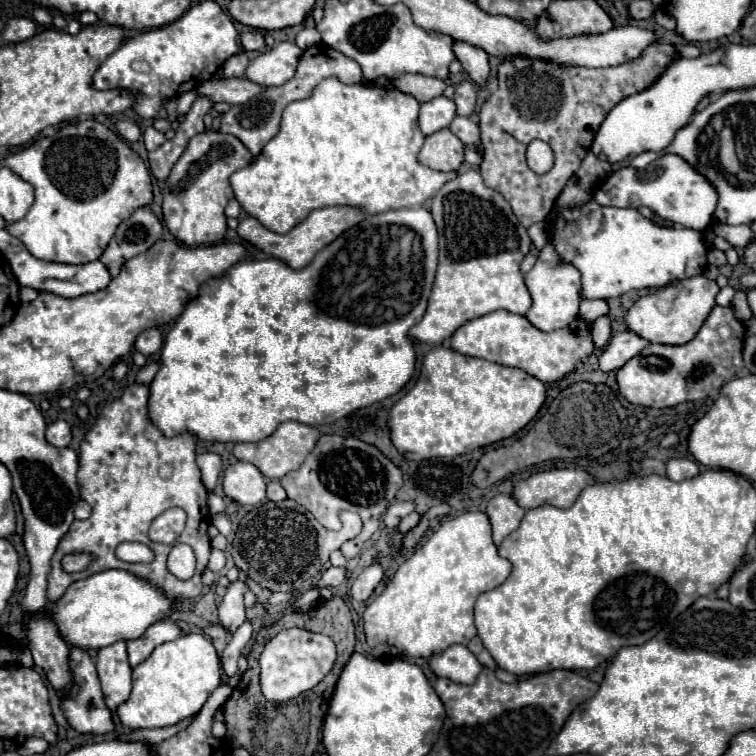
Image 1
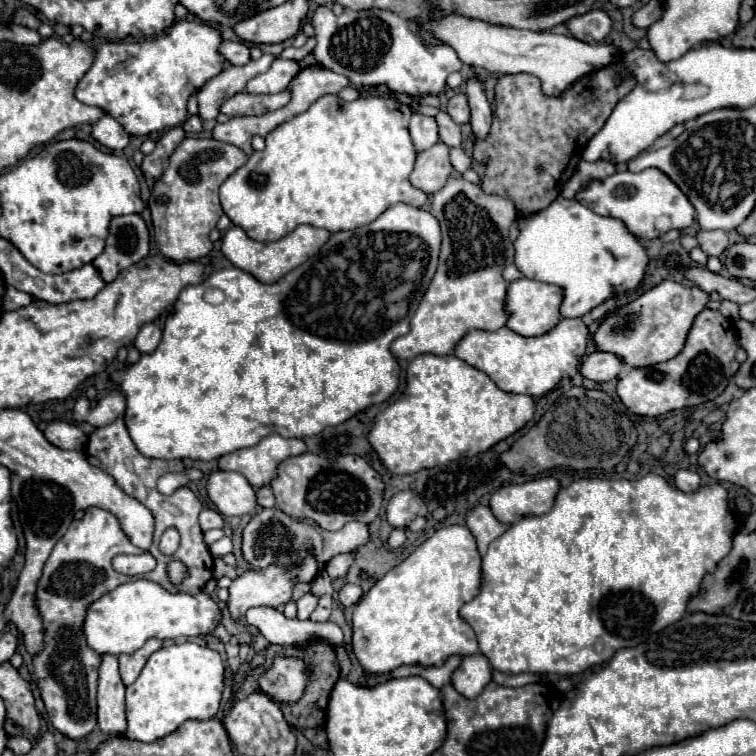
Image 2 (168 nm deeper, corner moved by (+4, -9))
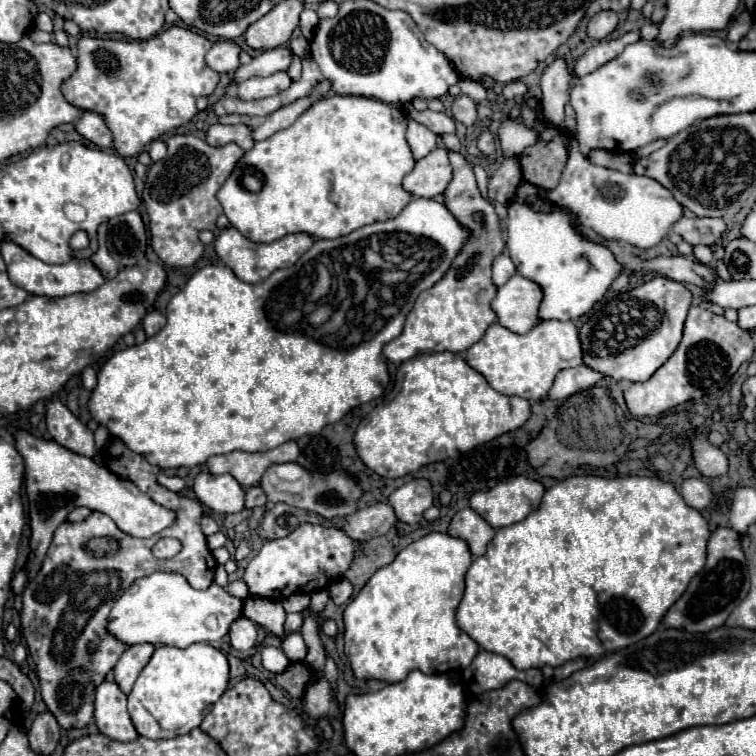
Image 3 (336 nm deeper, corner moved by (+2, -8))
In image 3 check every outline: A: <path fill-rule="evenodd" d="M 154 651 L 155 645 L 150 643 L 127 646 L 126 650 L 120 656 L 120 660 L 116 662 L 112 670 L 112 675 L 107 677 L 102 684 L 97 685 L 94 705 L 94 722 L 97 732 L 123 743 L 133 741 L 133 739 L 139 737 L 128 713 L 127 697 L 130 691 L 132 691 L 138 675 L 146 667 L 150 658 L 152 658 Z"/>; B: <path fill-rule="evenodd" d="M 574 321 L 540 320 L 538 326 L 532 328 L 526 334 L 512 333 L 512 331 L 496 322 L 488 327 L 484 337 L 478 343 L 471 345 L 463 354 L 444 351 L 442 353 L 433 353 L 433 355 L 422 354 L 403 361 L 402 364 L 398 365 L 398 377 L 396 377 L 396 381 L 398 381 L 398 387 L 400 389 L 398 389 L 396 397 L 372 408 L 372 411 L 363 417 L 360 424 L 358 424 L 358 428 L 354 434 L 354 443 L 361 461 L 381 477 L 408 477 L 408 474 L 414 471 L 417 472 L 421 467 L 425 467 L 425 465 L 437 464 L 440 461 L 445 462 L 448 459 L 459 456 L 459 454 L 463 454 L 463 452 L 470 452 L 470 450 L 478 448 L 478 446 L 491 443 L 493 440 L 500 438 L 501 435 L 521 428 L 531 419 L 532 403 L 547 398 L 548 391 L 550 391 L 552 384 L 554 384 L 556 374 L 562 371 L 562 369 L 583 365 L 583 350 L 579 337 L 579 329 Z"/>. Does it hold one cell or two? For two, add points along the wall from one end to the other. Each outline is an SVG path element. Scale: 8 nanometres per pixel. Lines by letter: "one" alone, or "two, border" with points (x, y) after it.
A: two, border (111, 675), (119, 687), (127, 694)
B: two, border (463, 354), (462, 357), (496, 390), (503, 394), (522, 396), (531, 403)

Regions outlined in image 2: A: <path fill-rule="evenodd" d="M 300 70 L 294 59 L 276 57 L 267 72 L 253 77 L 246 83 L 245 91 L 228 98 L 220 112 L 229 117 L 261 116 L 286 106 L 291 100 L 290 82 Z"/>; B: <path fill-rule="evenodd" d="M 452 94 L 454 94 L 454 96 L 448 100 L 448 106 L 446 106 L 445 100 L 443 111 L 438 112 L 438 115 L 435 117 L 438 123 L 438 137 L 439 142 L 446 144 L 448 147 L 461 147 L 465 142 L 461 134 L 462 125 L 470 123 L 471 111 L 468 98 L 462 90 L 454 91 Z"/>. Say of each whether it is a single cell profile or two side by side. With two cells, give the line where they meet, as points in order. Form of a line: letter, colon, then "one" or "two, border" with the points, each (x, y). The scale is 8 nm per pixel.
A: two, border (287, 89), (275, 93), (250, 93), (244, 91)
B: two, border (443, 108), (452, 118), (461, 126)

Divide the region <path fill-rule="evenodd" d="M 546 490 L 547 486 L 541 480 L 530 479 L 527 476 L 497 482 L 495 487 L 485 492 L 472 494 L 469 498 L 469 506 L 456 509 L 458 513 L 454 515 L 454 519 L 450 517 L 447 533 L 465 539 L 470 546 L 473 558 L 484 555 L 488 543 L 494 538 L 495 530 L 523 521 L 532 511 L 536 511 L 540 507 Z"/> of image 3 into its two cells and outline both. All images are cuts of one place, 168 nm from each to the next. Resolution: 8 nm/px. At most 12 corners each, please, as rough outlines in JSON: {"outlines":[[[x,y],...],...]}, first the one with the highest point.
{"outlines":[[[518,476],[472,494],[494,530],[540,507],[547,486]],[[470,506],[456,510],[447,533],[484,555],[494,528]]]}

